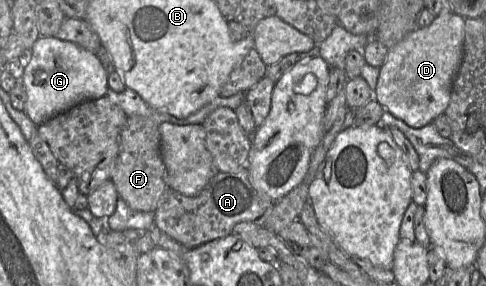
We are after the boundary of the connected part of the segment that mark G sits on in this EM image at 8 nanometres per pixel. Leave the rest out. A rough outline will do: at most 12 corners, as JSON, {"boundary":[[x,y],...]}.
{"boundary":[[56,37],[34,43],[22,82],[36,126],[105,97],[96,54]]}

